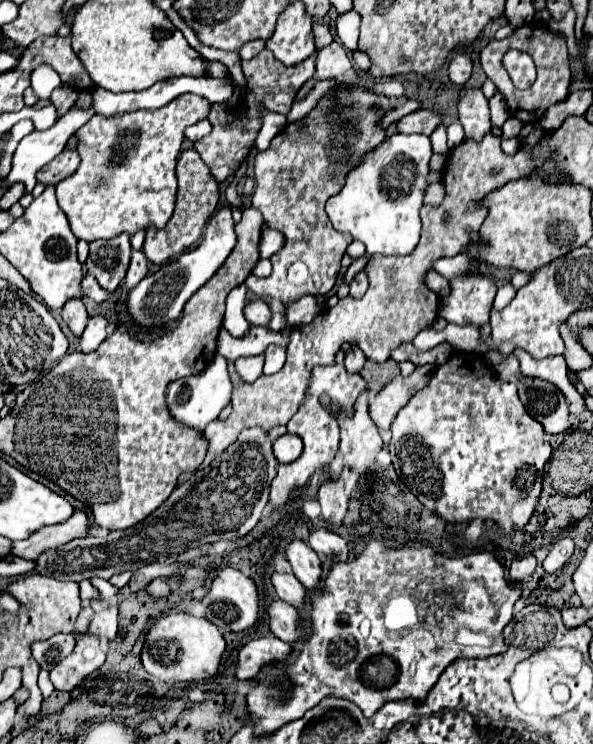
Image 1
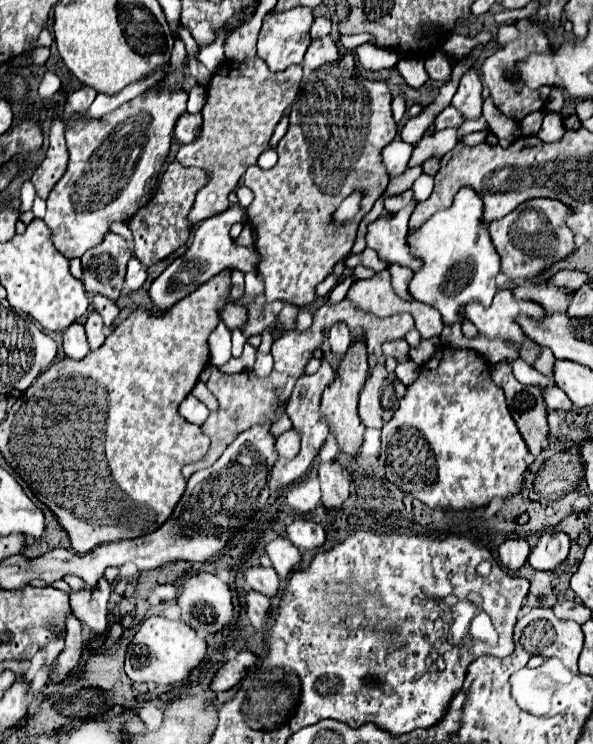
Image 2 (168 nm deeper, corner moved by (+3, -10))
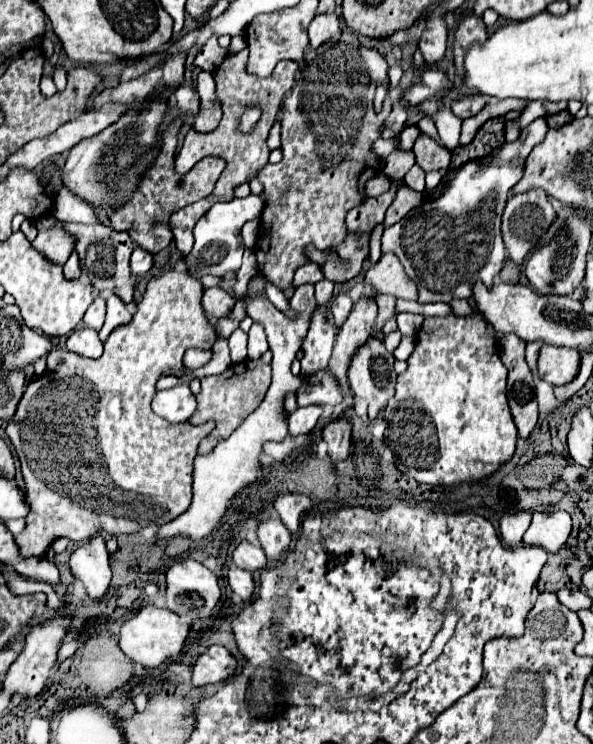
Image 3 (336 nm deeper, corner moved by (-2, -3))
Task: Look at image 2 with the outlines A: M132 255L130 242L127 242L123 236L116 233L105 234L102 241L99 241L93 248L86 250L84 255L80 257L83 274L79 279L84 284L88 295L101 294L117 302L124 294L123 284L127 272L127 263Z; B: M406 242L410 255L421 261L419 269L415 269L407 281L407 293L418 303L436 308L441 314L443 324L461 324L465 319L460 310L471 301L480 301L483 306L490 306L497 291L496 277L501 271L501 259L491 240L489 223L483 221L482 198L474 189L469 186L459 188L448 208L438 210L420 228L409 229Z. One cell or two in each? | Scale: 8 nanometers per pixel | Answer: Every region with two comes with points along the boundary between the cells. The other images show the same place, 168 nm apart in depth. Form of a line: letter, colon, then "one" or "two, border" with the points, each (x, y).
A: one
B: one

